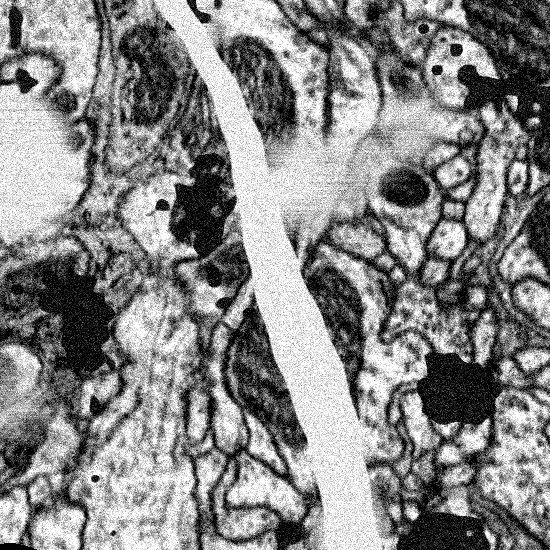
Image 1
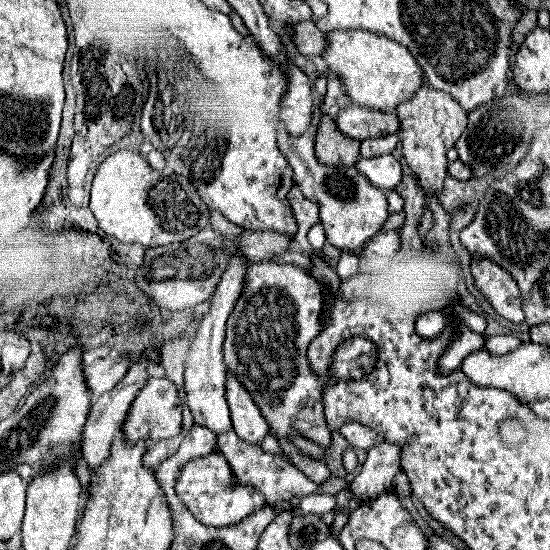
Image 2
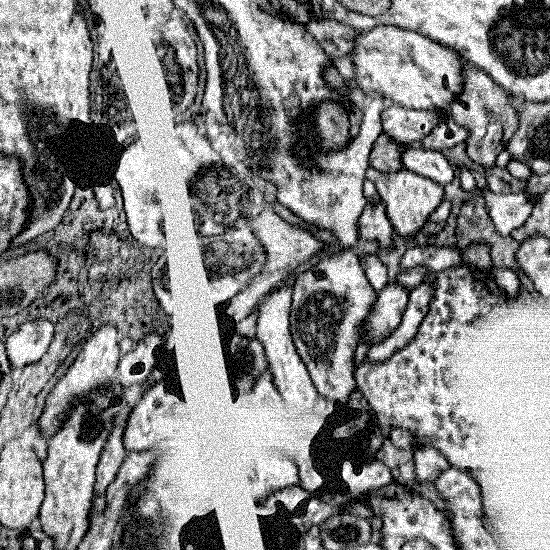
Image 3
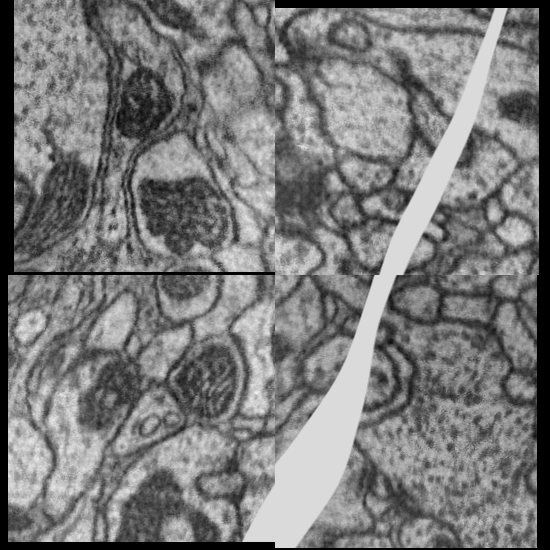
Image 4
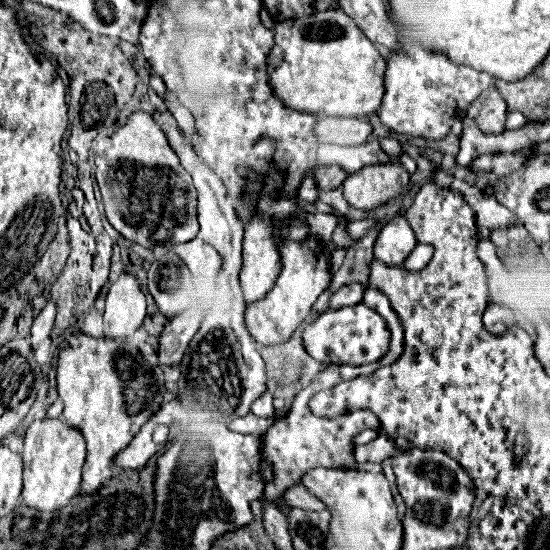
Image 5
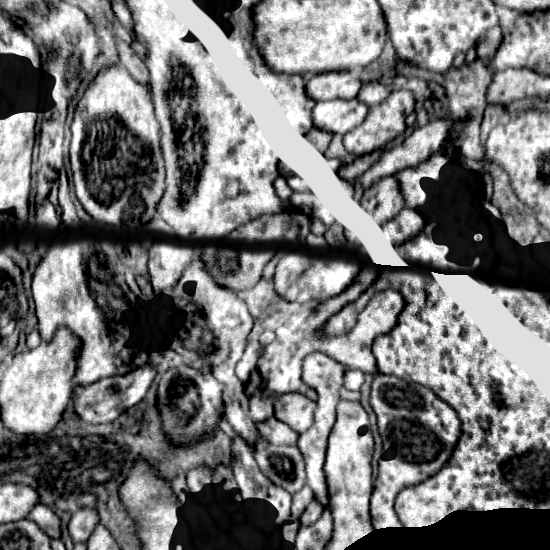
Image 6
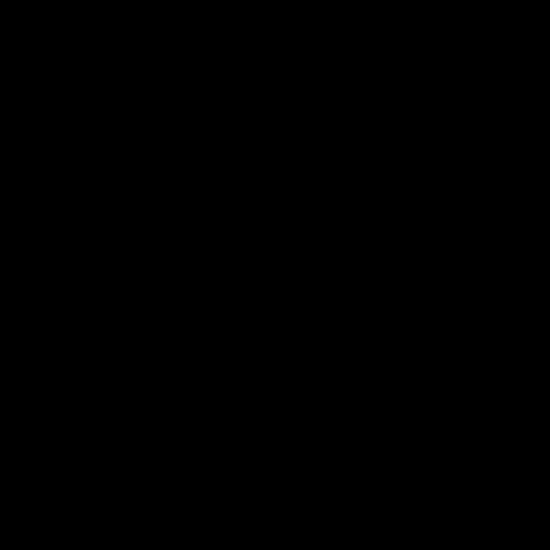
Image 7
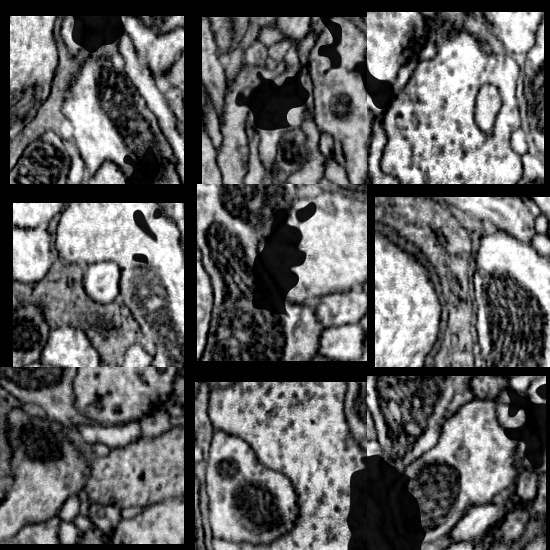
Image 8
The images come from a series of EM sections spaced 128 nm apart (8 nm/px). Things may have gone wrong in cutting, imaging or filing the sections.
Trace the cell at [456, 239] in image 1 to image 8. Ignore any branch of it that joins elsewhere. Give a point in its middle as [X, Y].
[480, 521]

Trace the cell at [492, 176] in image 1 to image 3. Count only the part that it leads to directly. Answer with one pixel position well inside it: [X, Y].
[490, 114]

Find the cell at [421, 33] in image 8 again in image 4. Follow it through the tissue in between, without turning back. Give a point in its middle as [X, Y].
[420, 303]

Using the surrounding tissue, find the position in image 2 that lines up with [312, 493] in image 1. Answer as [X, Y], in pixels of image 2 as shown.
[301, 482]

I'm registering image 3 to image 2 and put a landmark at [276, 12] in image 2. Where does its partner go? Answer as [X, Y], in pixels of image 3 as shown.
[330, 12]

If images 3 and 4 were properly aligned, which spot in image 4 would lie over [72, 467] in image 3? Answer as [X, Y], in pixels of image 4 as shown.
[67, 468]

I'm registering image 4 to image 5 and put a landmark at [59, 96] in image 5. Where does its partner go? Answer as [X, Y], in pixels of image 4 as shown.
[99, 90]

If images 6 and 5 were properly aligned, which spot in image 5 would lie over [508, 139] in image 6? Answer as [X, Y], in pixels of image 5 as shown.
[505, 185]

